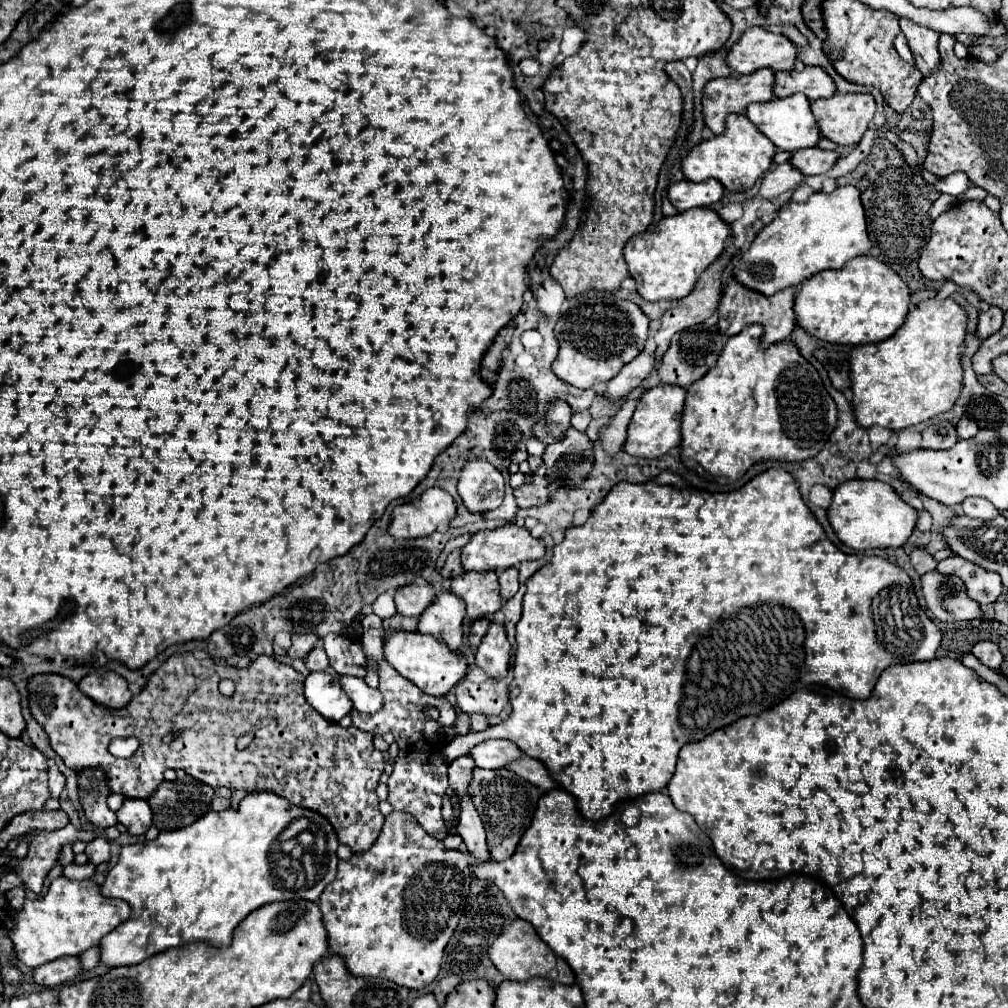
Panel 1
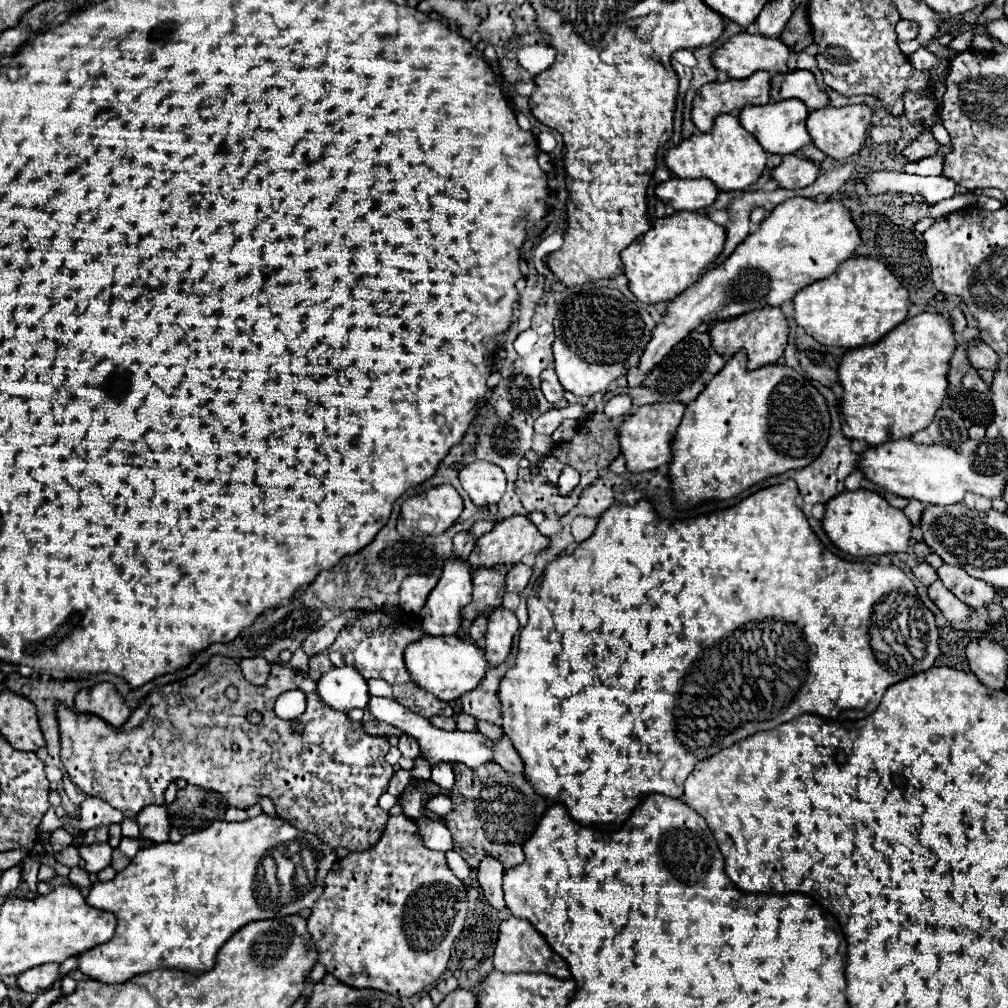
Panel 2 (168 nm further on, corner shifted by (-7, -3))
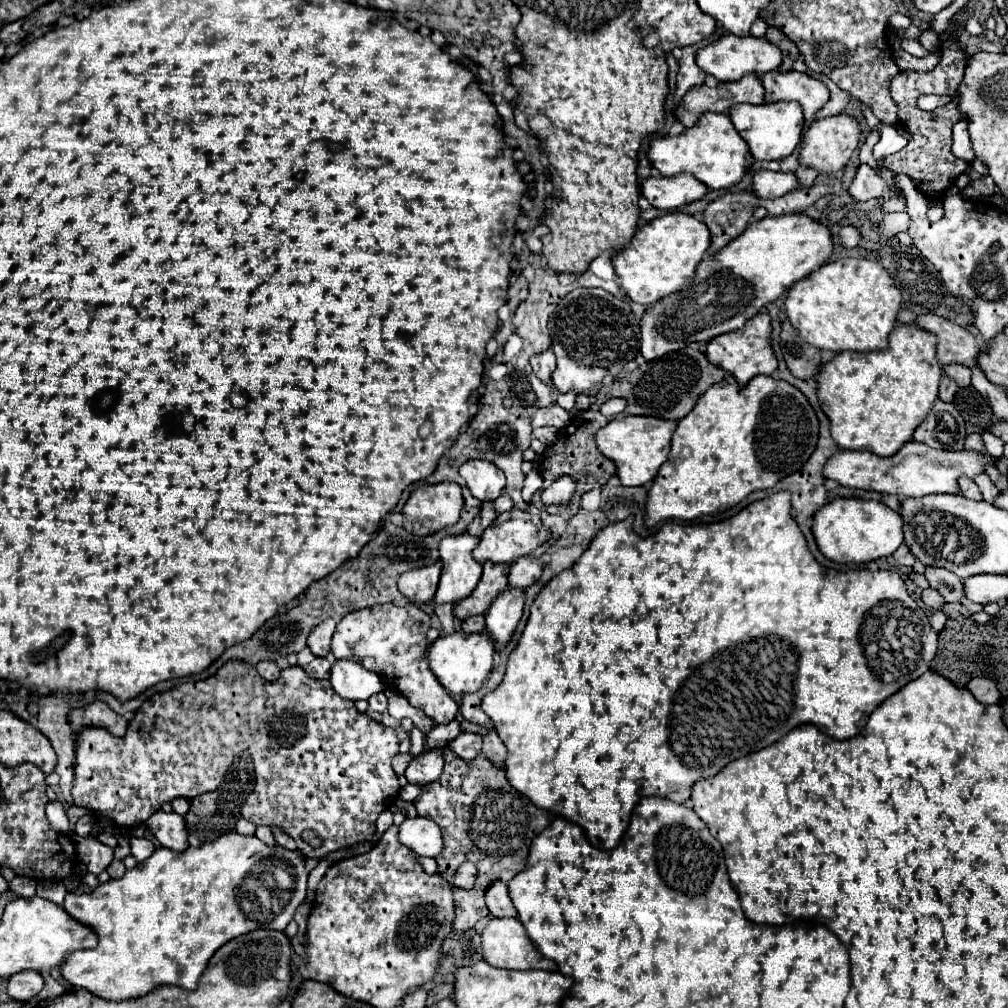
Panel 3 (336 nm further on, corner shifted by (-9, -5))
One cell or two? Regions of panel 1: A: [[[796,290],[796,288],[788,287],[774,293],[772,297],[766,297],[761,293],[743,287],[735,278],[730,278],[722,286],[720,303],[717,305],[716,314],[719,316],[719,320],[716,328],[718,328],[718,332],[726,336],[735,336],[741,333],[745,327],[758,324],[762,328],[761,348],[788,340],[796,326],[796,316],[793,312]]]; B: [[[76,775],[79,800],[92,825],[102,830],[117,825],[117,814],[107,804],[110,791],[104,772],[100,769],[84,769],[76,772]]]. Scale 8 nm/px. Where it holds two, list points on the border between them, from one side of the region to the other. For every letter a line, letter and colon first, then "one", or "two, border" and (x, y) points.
A: one
B: one

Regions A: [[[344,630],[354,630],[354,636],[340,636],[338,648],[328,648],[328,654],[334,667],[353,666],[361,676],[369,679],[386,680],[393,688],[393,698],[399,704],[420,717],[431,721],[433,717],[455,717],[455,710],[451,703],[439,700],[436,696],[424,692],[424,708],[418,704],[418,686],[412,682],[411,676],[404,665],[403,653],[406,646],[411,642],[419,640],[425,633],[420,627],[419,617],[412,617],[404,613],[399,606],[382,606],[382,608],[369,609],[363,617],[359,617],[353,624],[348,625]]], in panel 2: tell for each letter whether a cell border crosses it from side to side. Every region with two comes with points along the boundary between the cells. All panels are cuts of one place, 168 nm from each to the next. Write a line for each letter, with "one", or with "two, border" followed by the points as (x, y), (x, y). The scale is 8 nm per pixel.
A: one

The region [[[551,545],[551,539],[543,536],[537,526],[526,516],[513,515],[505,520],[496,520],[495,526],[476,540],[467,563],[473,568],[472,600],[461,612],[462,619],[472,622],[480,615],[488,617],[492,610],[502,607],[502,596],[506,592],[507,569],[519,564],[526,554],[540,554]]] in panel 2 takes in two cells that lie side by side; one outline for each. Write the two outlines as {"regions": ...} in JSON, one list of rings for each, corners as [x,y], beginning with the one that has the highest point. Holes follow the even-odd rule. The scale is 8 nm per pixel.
{"regions":[[[[513,515],[505,518],[505,520],[496,520],[495,526],[476,540],[467,563],[473,570],[494,568],[500,565],[509,568],[514,564],[521,563],[526,554],[540,554],[550,545],[551,539],[543,536],[528,517]]],[[[506,566],[478,568],[473,570],[472,600],[461,612],[462,619],[472,622],[480,615],[488,617],[492,610],[502,607],[502,596],[506,592]]]]}

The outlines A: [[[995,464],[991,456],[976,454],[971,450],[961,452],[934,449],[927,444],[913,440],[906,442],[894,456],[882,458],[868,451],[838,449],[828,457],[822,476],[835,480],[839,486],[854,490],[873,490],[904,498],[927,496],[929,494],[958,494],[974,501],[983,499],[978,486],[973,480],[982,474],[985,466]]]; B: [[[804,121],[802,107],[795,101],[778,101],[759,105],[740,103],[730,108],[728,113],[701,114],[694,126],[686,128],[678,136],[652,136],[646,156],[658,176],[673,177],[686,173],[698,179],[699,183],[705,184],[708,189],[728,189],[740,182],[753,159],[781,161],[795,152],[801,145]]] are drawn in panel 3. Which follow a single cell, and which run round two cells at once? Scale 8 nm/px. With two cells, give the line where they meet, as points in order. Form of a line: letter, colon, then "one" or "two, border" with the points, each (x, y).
A: two, border (973, 478), (962, 475), (957, 480), (959, 492)
B: two, border (727, 113), (730, 123), (743, 139), (749, 154), (753, 158)

